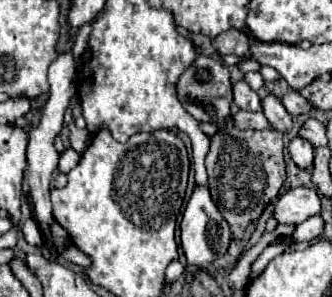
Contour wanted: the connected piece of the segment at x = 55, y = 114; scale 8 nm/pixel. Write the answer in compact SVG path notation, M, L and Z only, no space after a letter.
M67 50L63 54L59 54L53 64L49 66L49 100L41 112L41 120L39 126L31 126L24 118L24 129L29 132L29 148L27 148L27 182L29 182L29 194L33 200L33 210L35 210L35 220L39 224L49 226L53 222L53 214L51 214L51 180L53 180L53 172L57 170L57 162L59 162L59 152L55 150L55 138L61 134L63 128L63 116L65 110L71 102L71 96L75 94L75 58L73 52Z

